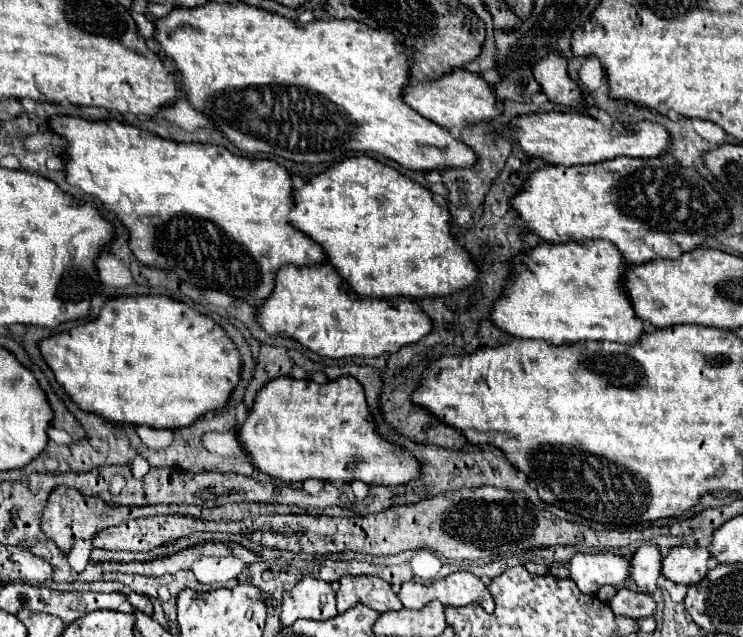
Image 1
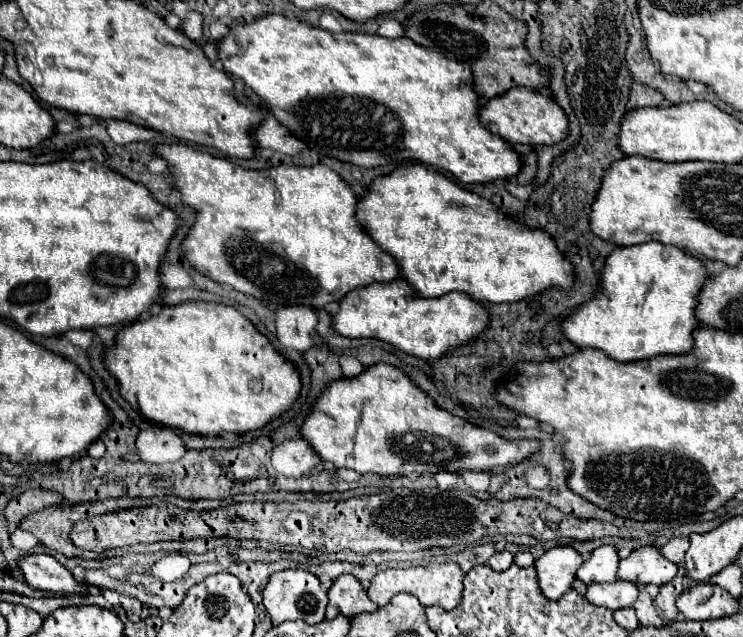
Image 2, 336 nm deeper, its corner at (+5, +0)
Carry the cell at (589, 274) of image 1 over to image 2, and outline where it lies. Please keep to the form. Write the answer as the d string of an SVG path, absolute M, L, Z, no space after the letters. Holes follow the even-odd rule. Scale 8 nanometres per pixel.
M644 242L628 248L616 248L606 260L600 288L596 296L574 310L564 324L562 330L566 338L570 338L580 348L596 348L608 352L614 360L620 362L634 362L652 358L658 354L682 354L690 352L694 346L692 332L700 326L696 320L696 304L700 288L712 278L712 274L704 268L704 262L686 254L676 246L668 246L662 242Z

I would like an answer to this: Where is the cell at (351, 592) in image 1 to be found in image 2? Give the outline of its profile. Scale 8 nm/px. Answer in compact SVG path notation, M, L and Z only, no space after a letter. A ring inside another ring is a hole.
M350 574L338 576L332 588L328 590L326 618L336 618L336 616L354 618L360 612L374 612L376 608L378 606L366 596L362 584Z

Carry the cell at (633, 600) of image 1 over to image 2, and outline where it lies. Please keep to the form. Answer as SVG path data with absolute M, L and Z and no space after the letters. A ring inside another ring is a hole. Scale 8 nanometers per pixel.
M622 580L610 584L588 584L584 598L594 606L618 610L634 604L634 600L638 598L638 588L636 584L628 584Z

